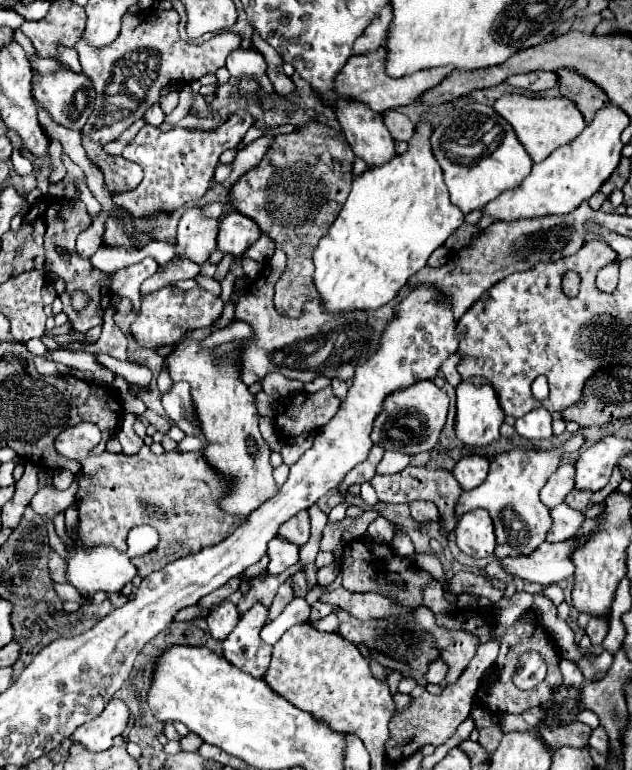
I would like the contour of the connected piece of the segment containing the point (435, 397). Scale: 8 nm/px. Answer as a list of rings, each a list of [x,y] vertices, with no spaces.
[[[420,381],[404,391],[396,391],[388,395],[382,407],[382,413],[374,421],[372,441],[374,445],[382,445],[386,451],[402,451],[408,455],[430,451],[438,443],[440,431],[446,423],[450,399],[448,395],[436,387],[432,381]]]

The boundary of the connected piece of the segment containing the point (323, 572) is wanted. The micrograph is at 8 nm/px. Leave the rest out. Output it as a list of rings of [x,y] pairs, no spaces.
[[[332,563],[332,565],[326,565],[318,571],[318,585],[330,585],[338,575],[338,565]]]

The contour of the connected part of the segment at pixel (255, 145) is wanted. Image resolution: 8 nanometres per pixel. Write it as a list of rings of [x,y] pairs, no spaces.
[[[268,135],[268,137],[262,137],[262,139],[256,139],[256,141],[252,141],[252,143],[248,143],[248,145],[244,145],[240,151],[238,151],[238,155],[236,155],[236,159],[232,161],[232,173],[230,173],[230,177],[222,183],[222,187],[232,187],[246,171],[250,171],[252,167],[256,167],[258,163],[260,163],[260,159],[264,157],[264,153],[266,153],[266,149],[270,147],[270,143],[272,143],[272,135]]]

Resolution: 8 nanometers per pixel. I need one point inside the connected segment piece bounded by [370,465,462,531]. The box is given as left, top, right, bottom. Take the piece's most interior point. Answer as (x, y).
(438, 485)

